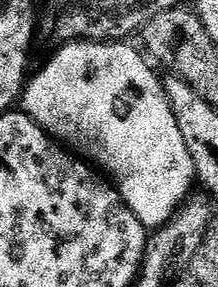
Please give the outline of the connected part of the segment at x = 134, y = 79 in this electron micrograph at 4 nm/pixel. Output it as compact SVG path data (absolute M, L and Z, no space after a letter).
M69 42L64 46L66 48L59 49L34 76L32 73L28 77L19 101L20 107L26 116L31 117L54 140L72 150L82 160L100 169L115 185L117 193L123 198L123 202L127 202L127 206L133 211L135 218L139 218L139 222L143 222L145 229L156 230L161 228L177 213L178 208L189 199L195 188L197 174L195 162L191 162L191 153L187 150L187 142L183 142L183 133L180 132L179 126L175 123L175 114L171 114L171 106L165 97L165 85L162 77L160 75L157 77L149 69L150 61L140 51L137 53L135 49L128 48L130 45L125 42Z

